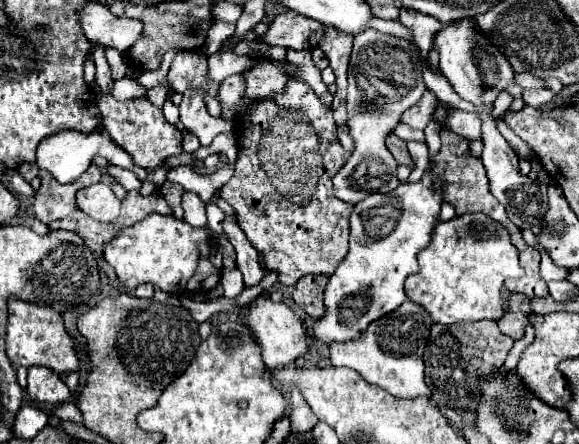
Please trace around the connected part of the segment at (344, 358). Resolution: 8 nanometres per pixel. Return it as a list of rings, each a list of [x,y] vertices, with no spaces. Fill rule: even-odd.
[[[412,305],[412,315],[404,313],[394,317],[394,313],[374,321],[366,333],[362,333],[360,339],[356,341],[348,341],[348,343],[332,343],[330,345],[330,361],[336,367],[350,367],[356,373],[362,375],[364,381],[382,387],[384,391],[388,391],[392,397],[396,399],[416,399],[416,397],[430,397],[430,389],[424,383],[424,361],[422,361],[422,351],[430,333],[430,325],[432,319],[428,317],[428,313],[424,313],[418,305]]]

